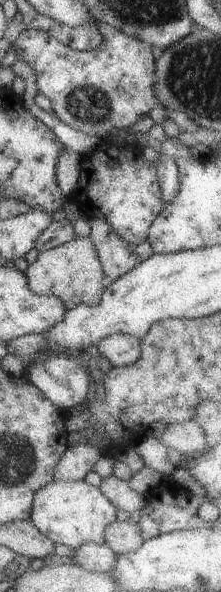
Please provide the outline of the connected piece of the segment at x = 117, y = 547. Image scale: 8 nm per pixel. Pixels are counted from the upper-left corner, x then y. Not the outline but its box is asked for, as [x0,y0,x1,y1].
[103,520,143,554]

